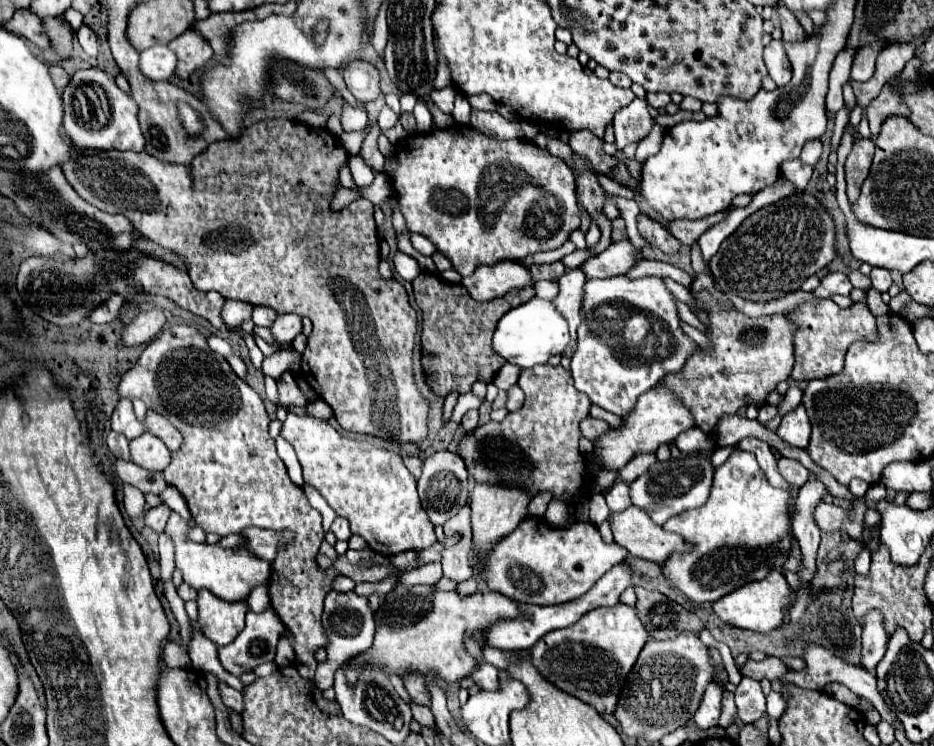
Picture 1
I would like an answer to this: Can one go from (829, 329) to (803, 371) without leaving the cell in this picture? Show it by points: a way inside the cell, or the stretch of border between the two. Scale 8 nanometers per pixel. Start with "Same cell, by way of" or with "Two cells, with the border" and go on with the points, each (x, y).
Same cell, by way of (819, 342)

